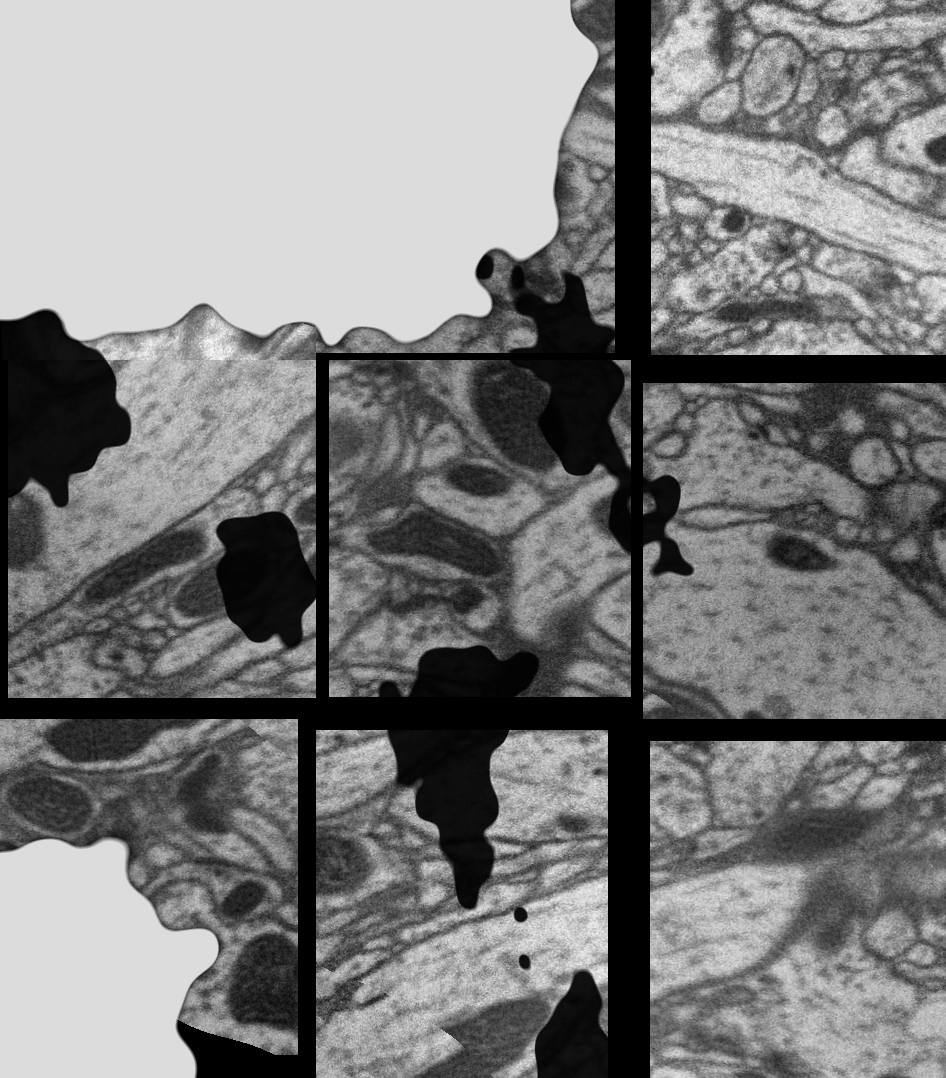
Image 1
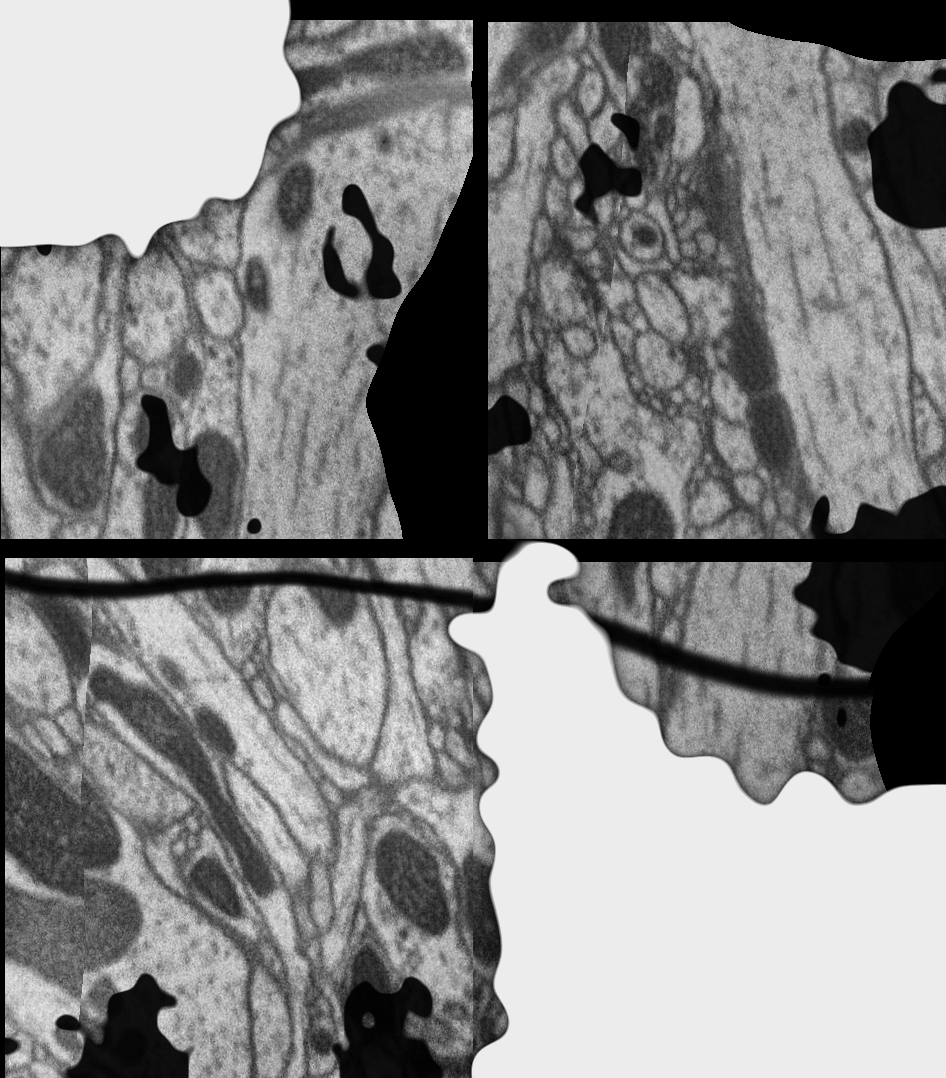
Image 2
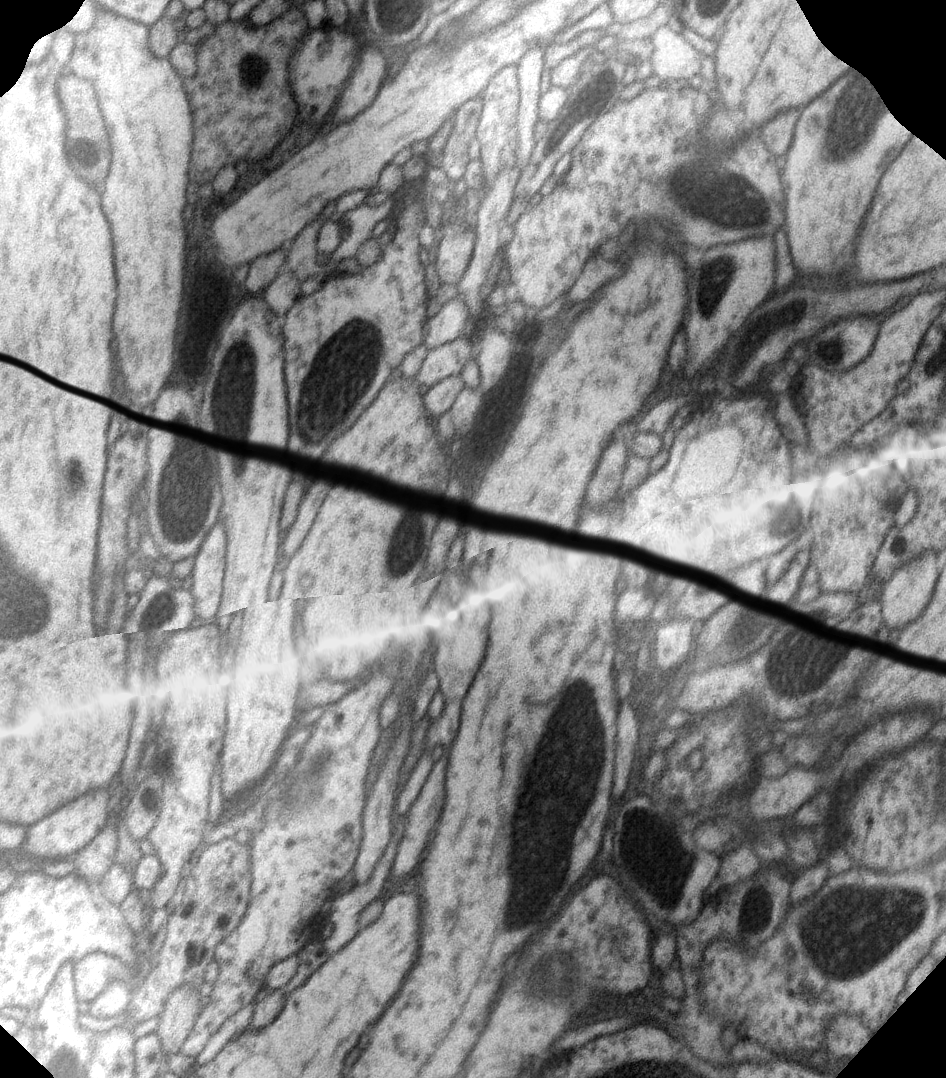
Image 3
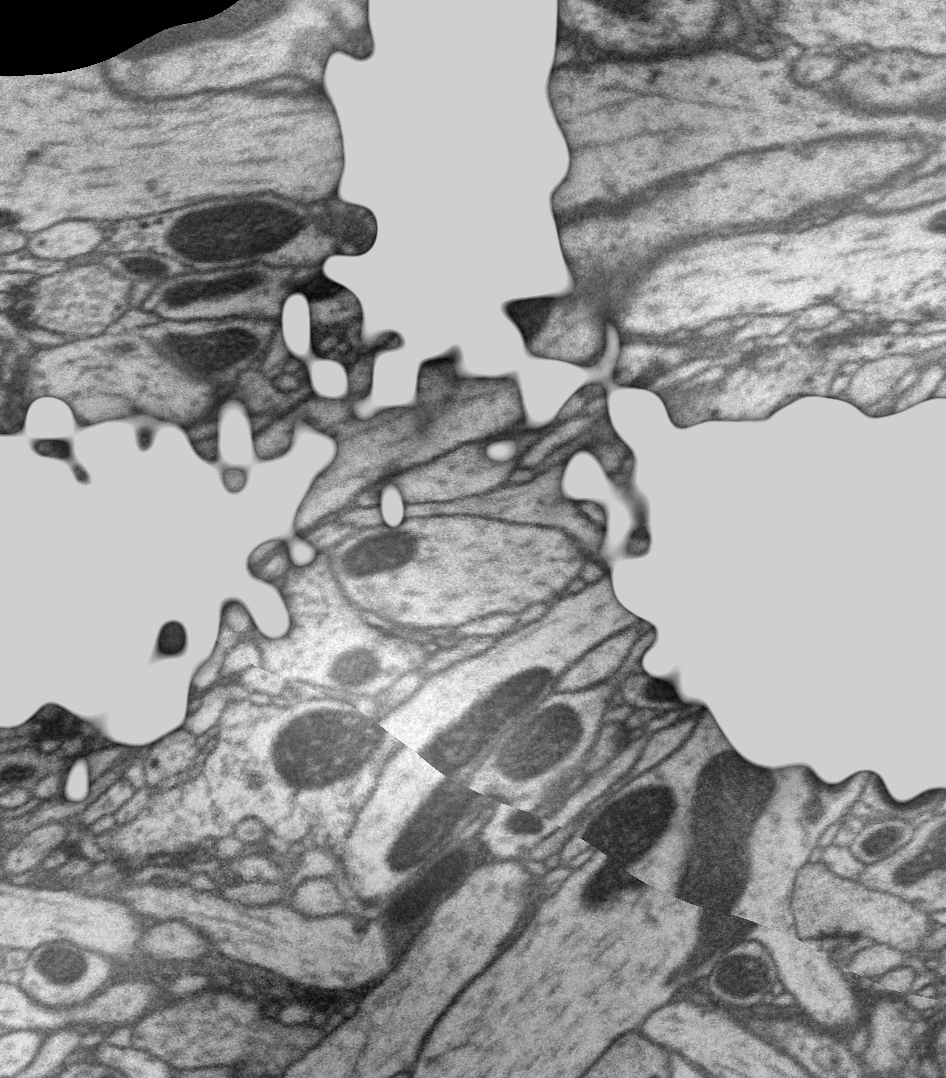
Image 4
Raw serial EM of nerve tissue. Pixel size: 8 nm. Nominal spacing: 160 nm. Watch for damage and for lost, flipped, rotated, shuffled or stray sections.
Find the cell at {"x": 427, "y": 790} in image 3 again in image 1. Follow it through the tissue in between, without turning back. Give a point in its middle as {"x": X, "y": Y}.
{"x": 360, "y": 963}

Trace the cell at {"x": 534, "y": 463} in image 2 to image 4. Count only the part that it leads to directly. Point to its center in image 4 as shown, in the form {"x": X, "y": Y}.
{"x": 251, "y": 868}

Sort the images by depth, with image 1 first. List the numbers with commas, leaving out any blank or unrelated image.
1, 3, 4, 2

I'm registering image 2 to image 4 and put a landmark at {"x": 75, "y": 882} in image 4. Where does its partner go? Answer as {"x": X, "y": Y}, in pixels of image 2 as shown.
{"x": 539, "y": 291}

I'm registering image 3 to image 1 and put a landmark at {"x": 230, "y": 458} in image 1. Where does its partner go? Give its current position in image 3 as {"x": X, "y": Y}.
{"x": 85, "y": 419}

